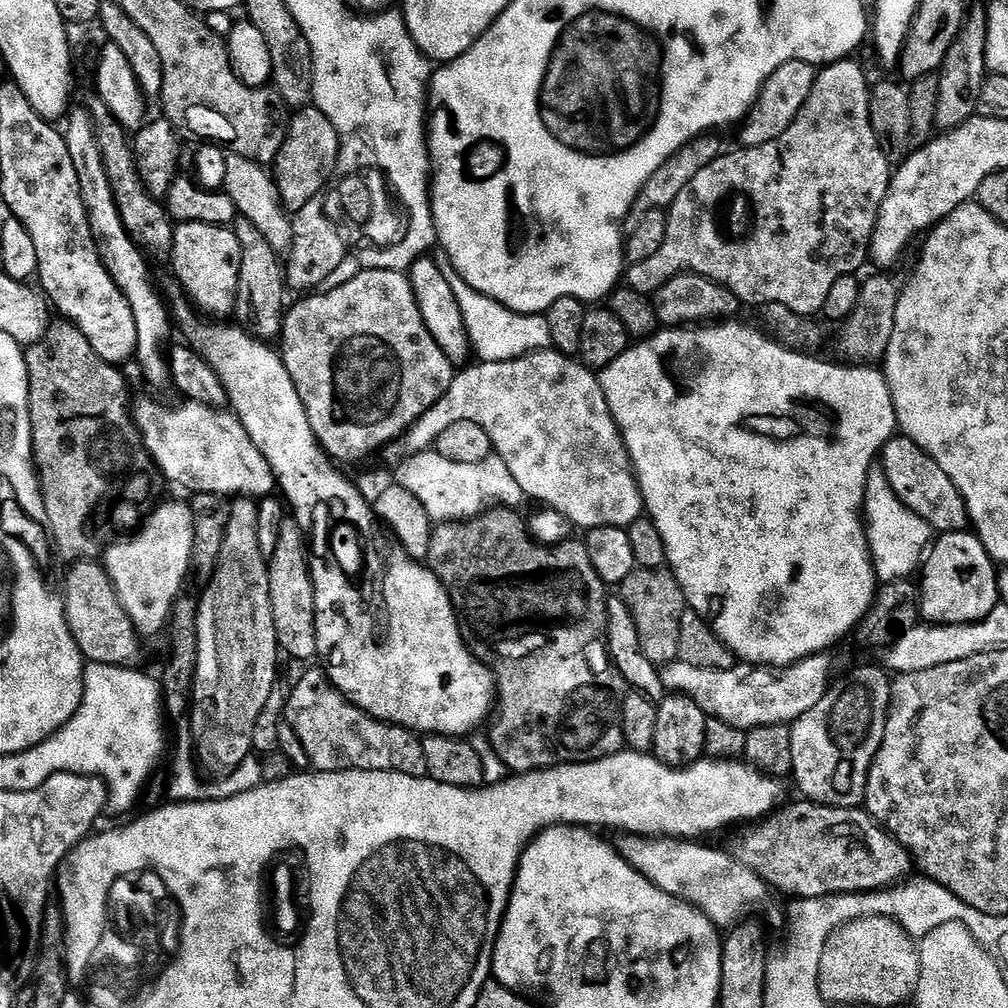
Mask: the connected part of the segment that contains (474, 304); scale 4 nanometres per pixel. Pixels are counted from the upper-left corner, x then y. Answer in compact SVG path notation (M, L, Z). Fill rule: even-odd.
M451 266L444 268L444 277L450 290L454 290L454 298L458 298L458 306L462 310L475 355L480 355L479 359L483 363L503 364L506 360L518 360L532 352L542 352L553 347L547 315L524 316L521 312L510 311L486 294L471 288Z

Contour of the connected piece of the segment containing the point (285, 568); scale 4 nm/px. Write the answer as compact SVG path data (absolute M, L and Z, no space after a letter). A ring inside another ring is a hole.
M284 518L281 522L278 542L272 560L268 561L268 577L270 578L270 606L274 610L274 634L280 644L281 653L285 657L293 656L296 660L316 660L316 599L312 574L308 571L310 548L306 543L306 532L299 519Z

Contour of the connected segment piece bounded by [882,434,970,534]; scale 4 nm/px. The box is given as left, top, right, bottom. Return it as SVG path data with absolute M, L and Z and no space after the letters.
M903 434L889 440L884 445L882 467L901 502L926 521L933 533L969 531L968 507L958 486L950 482L950 474L946 474L946 470L942 470L942 466L938 466L938 462L926 455L913 440Z

